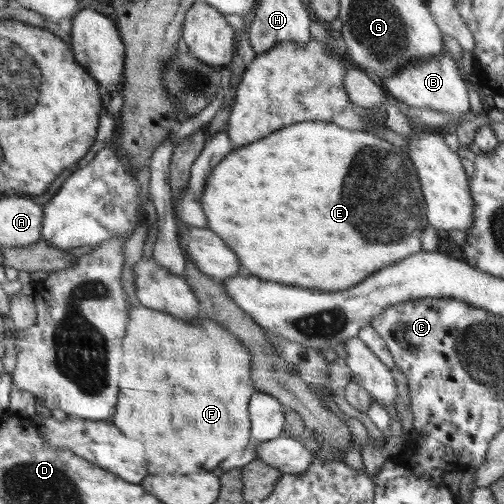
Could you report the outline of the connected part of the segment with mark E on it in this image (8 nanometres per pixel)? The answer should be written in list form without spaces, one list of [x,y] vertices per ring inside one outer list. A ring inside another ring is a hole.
[[[324,121],[297,122],[270,133],[267,138],[234,149],[210,174],[202,197],[202,209],[207,217],[206,223],[208,223],[206,228],[216,233],[226,245],[232,248],[238,255],[245,273],[282,285],[292,284],[292,286],[312,290],[340,291],[353,288],[372,274],[378,273],[382,268],[392,266],[394,262],[398,262],[410,254],[420,253],[420,250],[423,250],[422,243],[420,243],[422,231],[429,225],[417,171],[404,150],[378,138],[372,131],[350,130]]]

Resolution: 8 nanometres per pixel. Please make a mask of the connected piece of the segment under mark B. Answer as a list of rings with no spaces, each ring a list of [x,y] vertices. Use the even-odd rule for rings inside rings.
[[[449,53],[402,66],[398,70],[398,74],[382,78],[382,81],[389,94],[410,107],[438,110],[438,112],[446,114],[450,120],[459,123],[471,112],[468,88],[466,87],[467,78],[460,75],[456,67],[456,60],[452,59]]]

